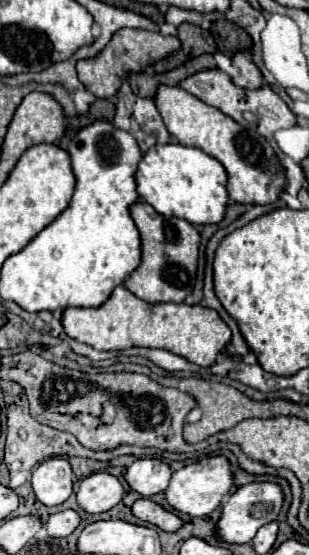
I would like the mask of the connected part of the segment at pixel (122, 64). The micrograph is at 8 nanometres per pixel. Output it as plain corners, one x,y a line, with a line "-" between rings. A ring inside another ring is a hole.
120,28
106,44
106,48
98,52
98,56
78,60
76,64
78,78
84,84
84,88
92,92
96,98
112,98
122,84
122,78
124,78
122,72
130,72
130,70
140,72
142,66
152,64
154,60
160,60
178,48
180,48
180,40
176,36
162,36
160,32
140,30
140,28

